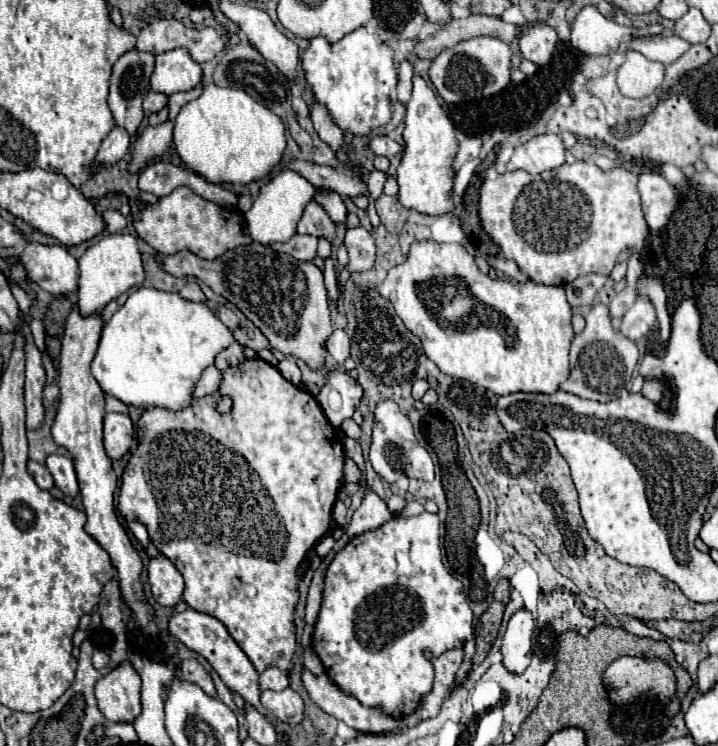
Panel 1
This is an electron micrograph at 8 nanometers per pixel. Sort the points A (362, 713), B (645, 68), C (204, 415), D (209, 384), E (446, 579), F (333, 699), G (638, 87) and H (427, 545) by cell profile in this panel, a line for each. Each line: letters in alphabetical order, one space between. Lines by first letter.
A F
B G
C
D
E H

